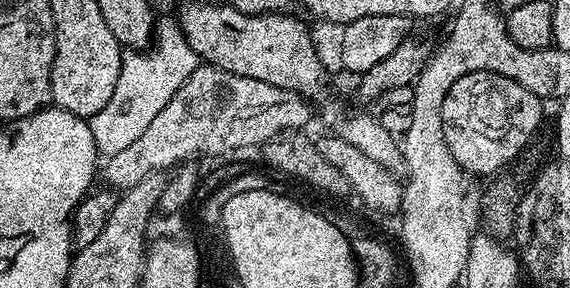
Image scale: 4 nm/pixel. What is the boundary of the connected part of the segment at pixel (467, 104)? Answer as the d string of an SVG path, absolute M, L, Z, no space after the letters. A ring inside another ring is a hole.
M472 72L459 78L459 82L451 86L447 98L443 98L441 111L441 129L455 162L466 173L474 172L477 176L489 178L500 173L500 168L511 163L528 146L529 139L540 130L540 104L543 104L542 97L531 94L531 90L519 86L519 82L494 72Z

